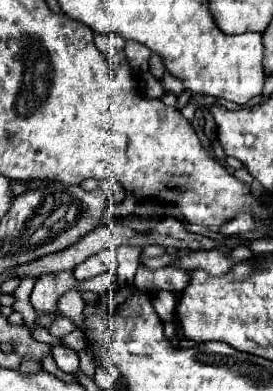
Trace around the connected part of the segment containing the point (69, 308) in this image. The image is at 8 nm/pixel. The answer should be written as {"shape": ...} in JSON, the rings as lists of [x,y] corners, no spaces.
{"shape":[[[75,289],[68,291],[58,300],[57,306],[62,315],[71,319],[79,330],[84,331],[85,321],[82,312],[85,302],[82,299],[81,292]]]}

